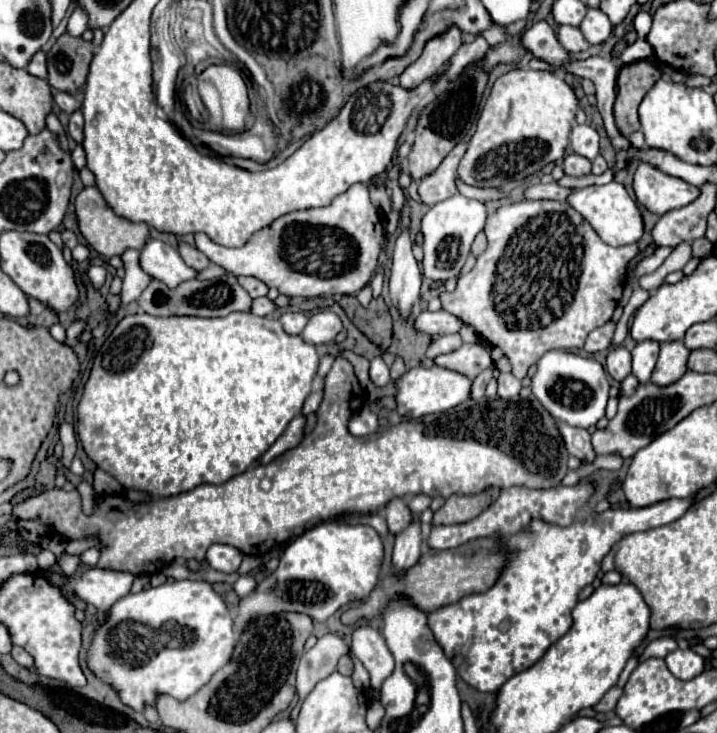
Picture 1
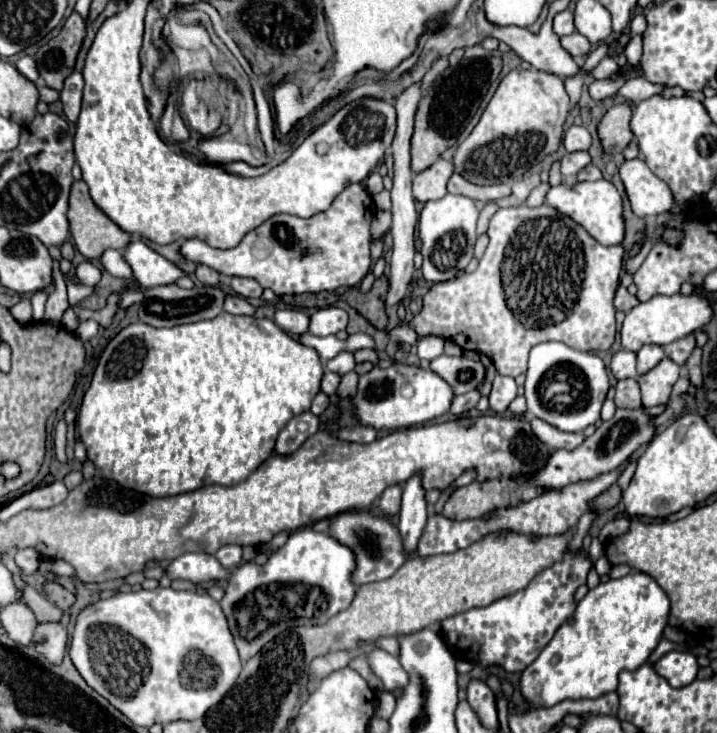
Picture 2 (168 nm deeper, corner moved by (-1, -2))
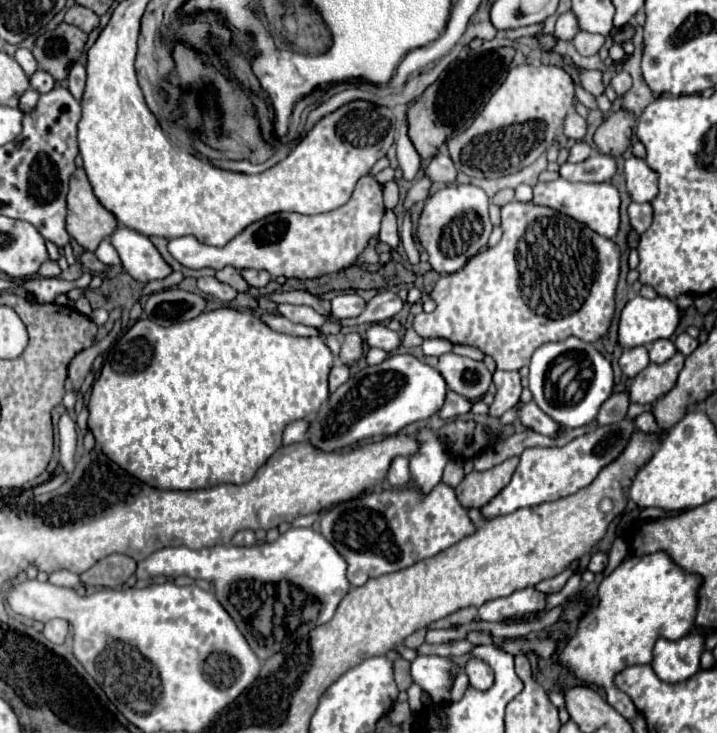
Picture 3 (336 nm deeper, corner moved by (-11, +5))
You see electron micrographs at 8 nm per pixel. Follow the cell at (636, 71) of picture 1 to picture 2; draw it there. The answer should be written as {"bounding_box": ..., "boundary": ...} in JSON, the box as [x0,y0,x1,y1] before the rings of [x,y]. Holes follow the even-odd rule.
{"bounding_box":[599,102,633,154],"boundary":[[[623,102],[611,106],[603,116],[603,120],[599,122],[599,138],[607,154],[623,152],[625,146],[633,140],[633,132],[629,128],[631,116],[633,108],[627,102]]]}

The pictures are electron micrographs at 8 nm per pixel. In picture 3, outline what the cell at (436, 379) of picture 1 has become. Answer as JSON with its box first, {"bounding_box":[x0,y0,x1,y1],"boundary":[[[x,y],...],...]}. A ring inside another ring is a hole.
{"bounding_box":[307,355,447,451],"boundary":[[[389,355],[383,363],[373,365],[373,367],[363,367],[357,373],[353,373],[341,387],[337,387],[329,399],[321,405],[319,411],[315,411],[309,417],[309,431],[307,431],[307,441],[321,451],[339,451],[343,447],[355,445],[363,439],[371,439],[375,435],[395,435],[399,433],[405,425],[429,419],[435,415],[447,395],[447,383],[441,377],[441,373],[427,363],[419,361],[413,355]]]}

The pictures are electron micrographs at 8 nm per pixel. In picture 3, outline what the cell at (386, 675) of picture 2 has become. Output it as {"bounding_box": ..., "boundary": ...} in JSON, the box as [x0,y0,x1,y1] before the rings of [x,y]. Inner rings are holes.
{"bounding_box":[411,655,459,703],"boundary":[[[419,655],[411,665],[411,677],[435,703],[449,703],[449,691],[459,667],[439,655]]]}

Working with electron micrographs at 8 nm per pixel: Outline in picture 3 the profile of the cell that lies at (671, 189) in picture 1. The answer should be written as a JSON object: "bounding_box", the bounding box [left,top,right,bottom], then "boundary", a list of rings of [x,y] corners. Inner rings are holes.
{"bounding_box":[623,157,659,203],"boundary":[[[627,157],[623,171],[625,171],[625,187],[633,201],[645,203],[657,195],[657,177],[659,175],[645,163],[645,159]]]}

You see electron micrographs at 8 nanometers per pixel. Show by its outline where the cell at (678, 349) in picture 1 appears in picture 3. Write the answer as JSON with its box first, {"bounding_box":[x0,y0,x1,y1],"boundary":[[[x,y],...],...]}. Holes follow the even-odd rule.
{"bounding_box":[629,353,685,405],"boundary":[[[675,353],[669,361],[655,365],[649,363],[647,369],[643,369],[629,385],[629,401],[639,403],[639,405],[651,405],[655,403],[661,395],[671,391],[677,383],[677,375],[683,369],[685,357],[683,353]]]}

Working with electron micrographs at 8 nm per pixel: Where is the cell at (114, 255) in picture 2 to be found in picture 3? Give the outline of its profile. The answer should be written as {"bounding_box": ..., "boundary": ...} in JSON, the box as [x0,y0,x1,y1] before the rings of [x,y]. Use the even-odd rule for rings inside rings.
{"bounding_box":[93,239,121,265],"boundary":[[[103,239],[103,241],[101,241],[101,245],[97,247],[97,251],[95,251],[93,255],[95,255],[99,261],[107,263],[107,265],[121,265],[119,255],[117,255],[117,251],[115,251],[115,247],[113,247],[107,239]]]}

